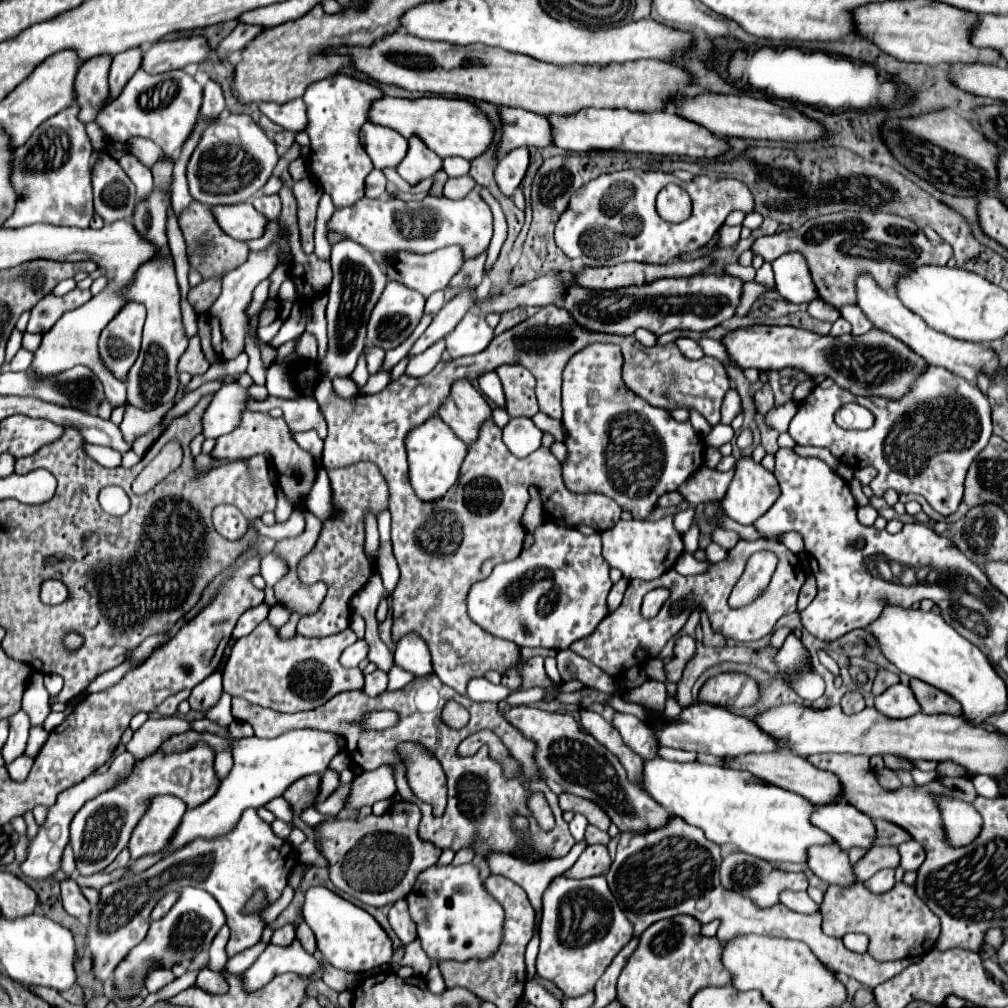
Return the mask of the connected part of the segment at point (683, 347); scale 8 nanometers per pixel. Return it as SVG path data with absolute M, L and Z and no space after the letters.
M678 338L676 340L676 344L680 346L680 352L682 354L686 354L688 358L692 358L692 360L698 360L698 358L702 358L704 356L704 352L702 352L702 348L700 348L700 344L696 342L696 340L692 340L692 338Z

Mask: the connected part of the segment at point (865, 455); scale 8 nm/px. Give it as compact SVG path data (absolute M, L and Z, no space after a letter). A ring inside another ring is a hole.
M930 366L920 380L916 380L912 392L902 396L900 400L884 400L884 398L862 398L844 392L832 380L820 382L806 400L798 402L798 410L790 422L788 434L802 446L822 446L828 448L838 460L848 466L874 466L878 476L874 478L874 496L884 496L886 490L896 490L898 494L922 494L928 504L940 512L942 516L950 516L958 510L964 496L964 478L974 462L974 458L984 450L992 436L992 418L988 398L964 378L952 376L948 370ZM848 402L858 402L866 406L874 416L876 424L870 430L844 430L834 422L836 410L840 410Z

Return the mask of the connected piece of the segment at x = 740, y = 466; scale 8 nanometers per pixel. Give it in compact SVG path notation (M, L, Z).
M742 456L736 462L736 472L722 500L722 508L728 518L740 524L754 524L754 520L758 520L778 500L778 496L780 496L780 486L778 486L776 476L768 472L760 462L754 462L752 456Z

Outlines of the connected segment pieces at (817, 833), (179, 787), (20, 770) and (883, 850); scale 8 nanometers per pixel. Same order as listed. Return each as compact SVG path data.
M656 758L644 762L644 788L662 804L670 814L684 818L688 824L700 828L708 840L716 844L734 844L740 852L752 854L768 862L792 862L806 864L808 848L814 844L834 844L828 832L822 832L810 822L810 816L818 810L816 804L766 784L750 772L734 770L728 766L708 766L700 762L670 762Z
M196 744L194 748L180 754L154 754L144 758L128 780L122 780L116 788L88 800L76 812L70 824L70 844L78 872L82 876L90 876L112 864L112 860L128 844L140 814L146 812L150 796L172 794L184 800L188 808L196 808L206 802L216 792L216 788L218 778L214 774L214 754L206 744Z
M20 756L20 758L16 758L12 764L6 766L10 778L16 780L16 782L22 782L22 780L28 776L28 772L30 772L32 762L34 762L34 758L30 758L30 756Z
M874 846L854 866L854 872L856 872L856 876L858 876L860 882L866 882L868 878L872 878L876 872L880 872L884 868L896 870L898 864L900 864L900 856L898 856L898 852L896 852L894 846Z

